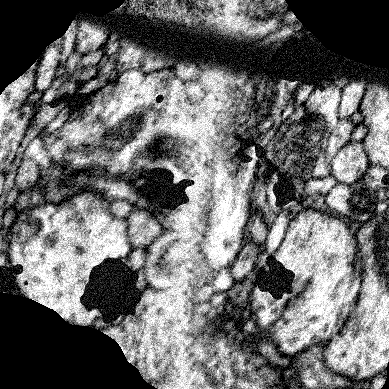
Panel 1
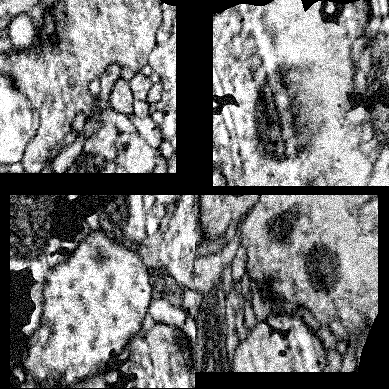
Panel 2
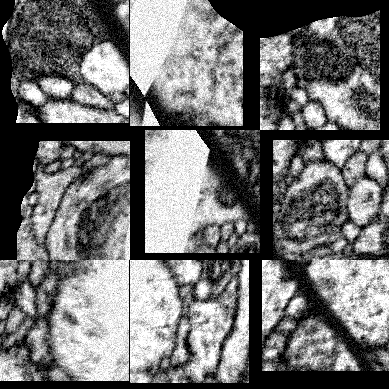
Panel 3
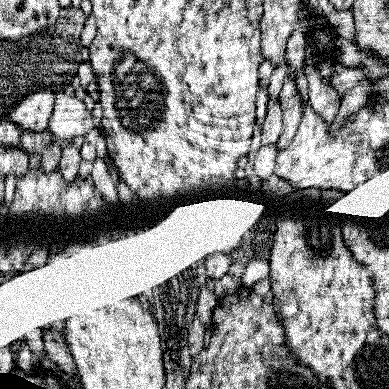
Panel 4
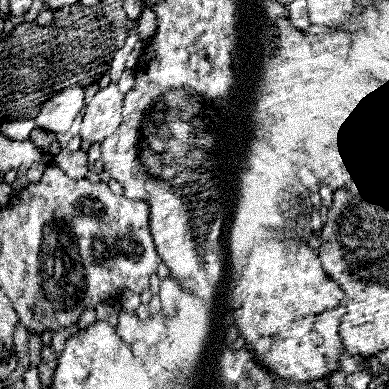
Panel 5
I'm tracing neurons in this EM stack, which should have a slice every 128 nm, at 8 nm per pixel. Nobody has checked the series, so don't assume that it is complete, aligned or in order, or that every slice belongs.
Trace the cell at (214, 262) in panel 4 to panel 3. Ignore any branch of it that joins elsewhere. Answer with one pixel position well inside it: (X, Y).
(211, 321)

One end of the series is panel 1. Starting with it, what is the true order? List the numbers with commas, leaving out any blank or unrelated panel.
1, 3, 5, 2, 4

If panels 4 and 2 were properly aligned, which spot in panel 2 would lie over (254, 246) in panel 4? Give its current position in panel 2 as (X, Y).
(167, 283)

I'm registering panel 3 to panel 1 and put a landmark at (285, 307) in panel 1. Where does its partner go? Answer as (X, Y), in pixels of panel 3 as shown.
(342, 307)

